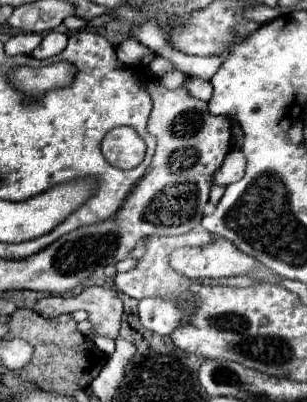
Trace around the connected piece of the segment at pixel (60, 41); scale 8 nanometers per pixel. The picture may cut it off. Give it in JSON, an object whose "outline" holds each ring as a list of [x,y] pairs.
{"outline":[[[49,31],[45,37],[43,37],[43,41],[41,41],[41,45],[31,53],[35,59],[49,59],[49,57],[53,57],[53,55],[57,55],[57,53],[61,53],[63,49],[65,49],[65,45],[67,45],[67,35],[65,33],[57,33],[57,31]]]}

